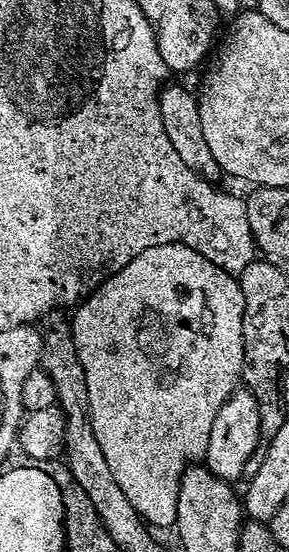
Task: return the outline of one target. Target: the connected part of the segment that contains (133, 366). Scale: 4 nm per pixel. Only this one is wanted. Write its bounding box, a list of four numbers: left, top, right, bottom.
[70,243,244,528]

